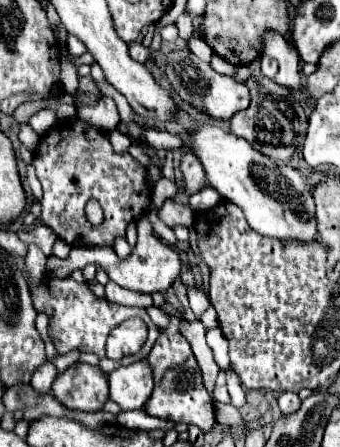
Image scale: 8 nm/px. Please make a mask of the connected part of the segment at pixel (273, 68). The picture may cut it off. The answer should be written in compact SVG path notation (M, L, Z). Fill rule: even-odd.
M264 55L264 57L260 59L260 69L262 69L262 73L264 73L266 77L274 77L274 75L278 73L278 63L276 63L276 59Z

